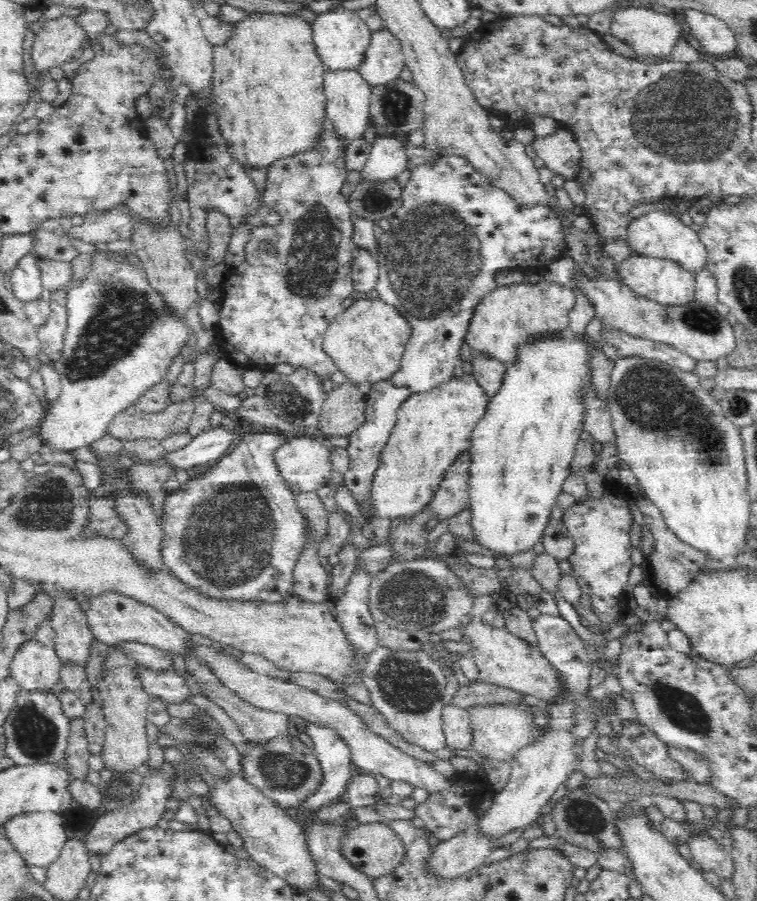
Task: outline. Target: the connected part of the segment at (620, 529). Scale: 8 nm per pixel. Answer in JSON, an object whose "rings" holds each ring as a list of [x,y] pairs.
{"rings":[[[609,482],[604,483],[604,495],[600,498],[594,498],[590,492],[587,492],[586,496],[582,498],[582,500],[575,501],[574,504],[570,508],[567,508],[563,511],[563,523],[566,525],[566,528],[569,530],[569,532],[572,534],[572,537],[574,537],[574,541],[576,542],[576,547],[574,554],[570,558],[571,566],[573,567],[573,577],[576,578],[576,580],[579,582],[579,584],[582,587],[582,590],[584,594],[589,594],[590,598],[592,600],[591,606],[594,608],[595,616],[598,616],[602,622],[612,622],[614,623],[617,618],[620,617],[621,611],[620,611],[620,602],[618,602],[618,598],[620,596],[625,595],[625,588],[628,586],[628,576],[630,576],[630,570],[632,570],[632,558],[630,557],[630,554],[632,554],[633,547],[630,542],[630,530],[632,530],[632,524],[634,524],[634,514],[632,514],[632,508],[630,508],[630,504],[634,504],[636,502],[637,498],[634,498],[632,496],[632,493],[628,491],[628,488],[623,488],[623,485],[617,482]]]}

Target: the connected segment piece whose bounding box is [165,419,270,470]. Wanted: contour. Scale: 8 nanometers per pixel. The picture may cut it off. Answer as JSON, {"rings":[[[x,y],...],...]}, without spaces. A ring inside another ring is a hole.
{"rings":[[[236,419],[233,429],[224,428],[222,425],[210,426],[208,430],[196,436],[184,447],[176,452],[166,453],[176,468],[187,470],[199,464],[214,463],[226,454],[232,442],[240,442],[248,432],[270,431],[260,424],[252,424]]]}

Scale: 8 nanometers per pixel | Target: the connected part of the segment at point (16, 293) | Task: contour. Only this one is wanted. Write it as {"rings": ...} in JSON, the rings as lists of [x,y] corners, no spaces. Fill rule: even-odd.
{"rings":[[[33,253],[23,255],[17,261],[11,274],[13,293],[11,296],[26,303],[41,297],[44,289],[42,285],[41,258]]]}

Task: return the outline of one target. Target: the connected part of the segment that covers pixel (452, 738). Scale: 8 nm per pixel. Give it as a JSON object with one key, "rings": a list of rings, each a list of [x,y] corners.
{"rings":[[[449,703],[442,710],[443,729],[448,747],[456,750],[470,750],[473,742],[471,716],[467,708]]]}

